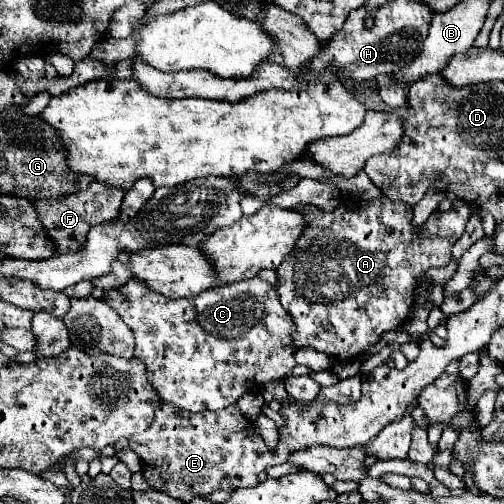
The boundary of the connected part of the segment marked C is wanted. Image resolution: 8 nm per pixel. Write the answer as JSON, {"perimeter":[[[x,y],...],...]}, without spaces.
{"perimeter":[[[259,276],[255,278],[249,278],[245,282],[235,282],[233,286],[221,286],[221,290],[205,290],[201,292],[199,296],[195,298],[179,298],[179,300],[171,300],[171,298],[161,298],[159,294],[153,294],[151,290],[145,290],[145,286],[141,286],[141,282],[133,282],[129,280],[127,284],[119,286],[119,288],[111,288],[111,290],[105,290],[103,294],[103,302],[109,304],[111,308],[115,308],[119,312],[119,316],[123,318],[123,322],[133,330],[133,336],[135,336],[135,358],[145,364],[147,368],[147,380],[151,382],[151,386],[155,388],[155,392],[159,394],[159,398],[163,402],[169,402],[181,410],[187,410],[187,412],[205,412],[205,410],[221,410],[225,406],[233,406],[245,392],[255,392],[257,388],[261,388],[265,382],[271,382],[271,380],[283,380],[283,378],[289,378],[291,376],[291,370],[297,366],[295,358],[293,358],[293,352],[295,352],[295,346],[293,346],[293,320],[289,318],[289,314],[285,314],[283,306],[279,304],[279,298],[277,298],[277,290],[273,284],[261,280]]]}

